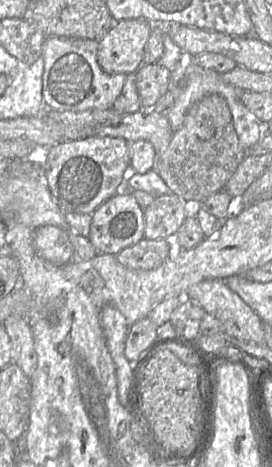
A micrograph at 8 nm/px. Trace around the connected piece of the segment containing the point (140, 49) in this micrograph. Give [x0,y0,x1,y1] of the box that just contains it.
[97,18,152,74]

